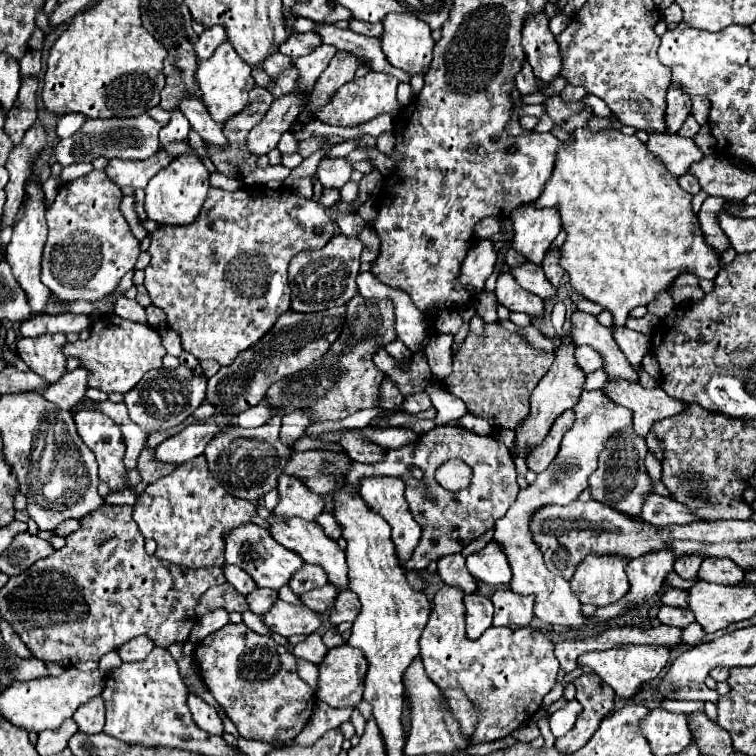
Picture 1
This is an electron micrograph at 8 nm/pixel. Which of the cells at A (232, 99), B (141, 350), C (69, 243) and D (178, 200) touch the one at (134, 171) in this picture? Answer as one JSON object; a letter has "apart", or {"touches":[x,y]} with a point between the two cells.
{"A":"apart","B":"apart","C":{"touches":[110,180]},"D":{"touches":[158,171]}}

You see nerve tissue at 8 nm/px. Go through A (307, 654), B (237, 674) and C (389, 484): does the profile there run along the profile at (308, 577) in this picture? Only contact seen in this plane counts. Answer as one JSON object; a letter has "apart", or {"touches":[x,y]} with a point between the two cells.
{"A":"apart","B":"apart","C":"apart"}

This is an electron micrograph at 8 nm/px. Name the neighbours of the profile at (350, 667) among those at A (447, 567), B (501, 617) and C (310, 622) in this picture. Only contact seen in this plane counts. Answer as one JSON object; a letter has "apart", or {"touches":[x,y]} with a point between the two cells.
{"A":"apart","B":"apart","C":"apart"}

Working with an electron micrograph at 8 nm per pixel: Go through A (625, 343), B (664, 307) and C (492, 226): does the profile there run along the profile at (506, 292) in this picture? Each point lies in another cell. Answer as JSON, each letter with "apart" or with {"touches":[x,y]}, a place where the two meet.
{"A":"apart","B":"apart","C":"apart"}

